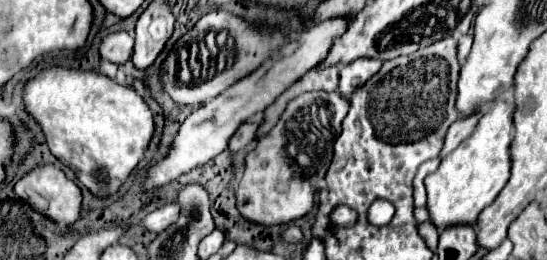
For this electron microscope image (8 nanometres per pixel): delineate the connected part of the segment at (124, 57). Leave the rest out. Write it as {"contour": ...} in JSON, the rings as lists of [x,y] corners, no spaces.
{"contour":[[[126,31],[110,33],[100,43],[100,57],[106,61],[122,65],[130,59],[132,47],[134,47],[134,39]]]}

